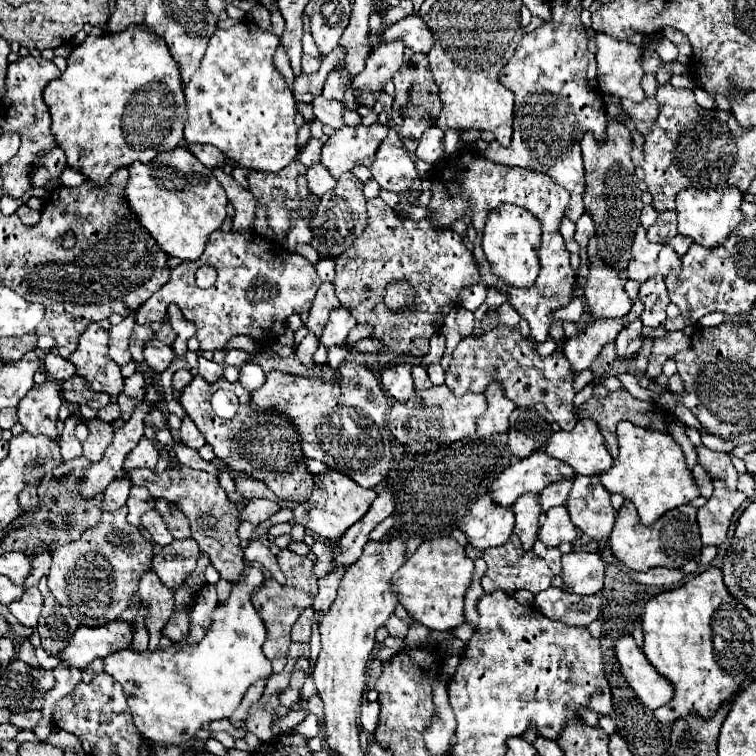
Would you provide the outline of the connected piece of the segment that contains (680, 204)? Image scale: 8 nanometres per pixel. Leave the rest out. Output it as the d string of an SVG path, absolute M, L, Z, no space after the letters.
M724 187L724 189L684 189L680 195L676 195L676 211L678 211L678 233L694 239L696 243L704 247L716 247L736 225L742 221L740 203L744 201L742 191L736 187Z

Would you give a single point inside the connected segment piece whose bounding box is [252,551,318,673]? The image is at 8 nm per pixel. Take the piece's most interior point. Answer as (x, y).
(279, 605)

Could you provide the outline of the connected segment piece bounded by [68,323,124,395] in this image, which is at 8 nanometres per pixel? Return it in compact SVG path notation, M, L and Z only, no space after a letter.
M90 323L80 335L76 351L68 359L78 367L76 373L86 377L92 389L118 395L124 389L124 377L120 365L108 355L108 337L108 329L102 329L100 323Z

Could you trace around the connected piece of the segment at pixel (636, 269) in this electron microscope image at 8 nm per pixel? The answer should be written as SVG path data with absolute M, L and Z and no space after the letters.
M638 225L632 243L632 257L626 267L628 277L642 283L654 275L666 277L670 269L680 271L680 257L676 251L672 251L670 245L648 241L644 225Z

